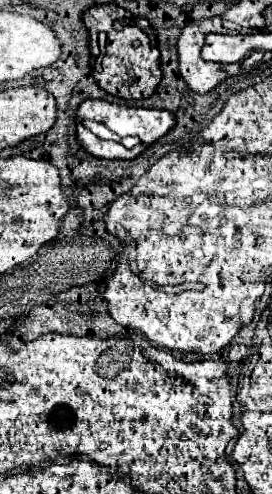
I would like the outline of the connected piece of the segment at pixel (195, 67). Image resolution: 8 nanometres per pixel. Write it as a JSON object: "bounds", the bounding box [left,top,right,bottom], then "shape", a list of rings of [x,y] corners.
{"bounds":[178,18,255,94],"shape":[[[210,18],[200,20],[196,24],[188,24],[182,28],[178,38],[178,68],[190,90],[198,94],[210,92],[218,82],[228,76],[250,73],[255,66],[243,68],[242,59],[236,64],[216,64],[206,62],[200,56],[200,48],[204,46],[206,35],[210,32]]]}

